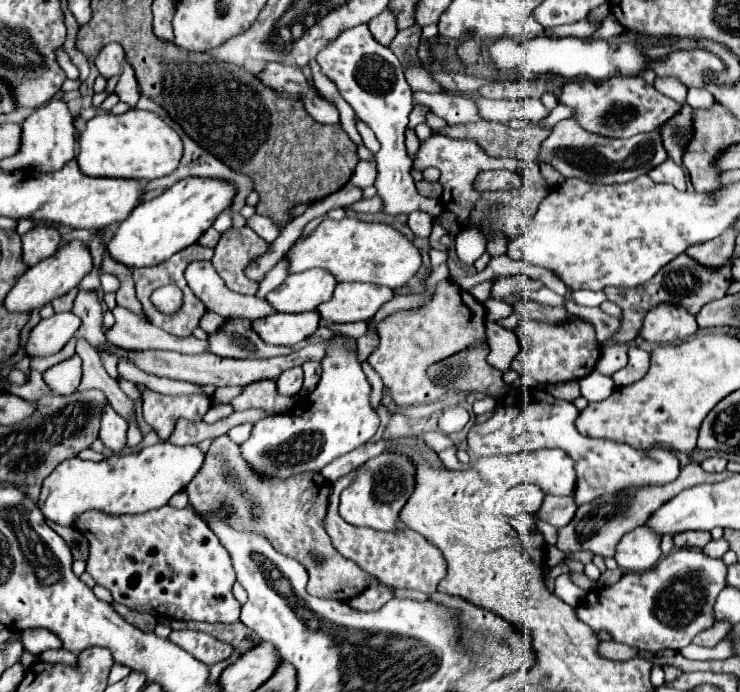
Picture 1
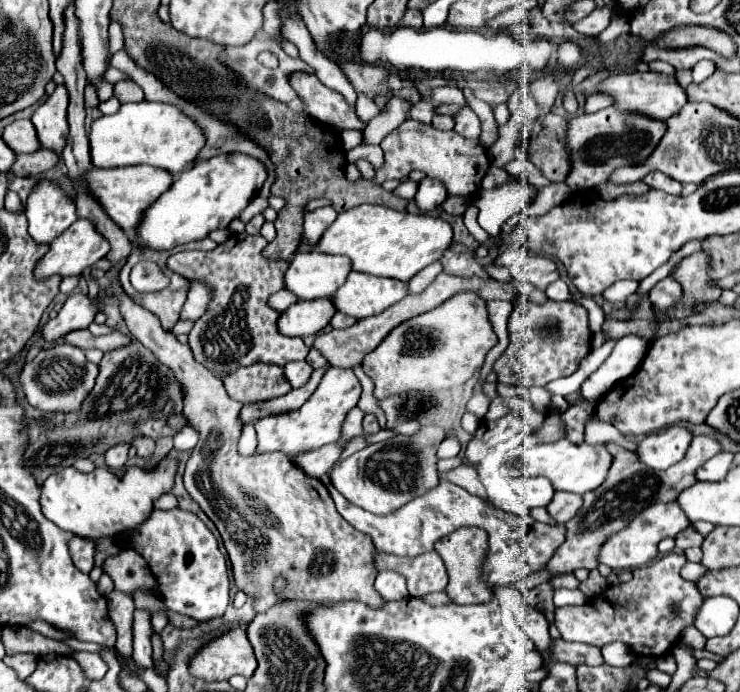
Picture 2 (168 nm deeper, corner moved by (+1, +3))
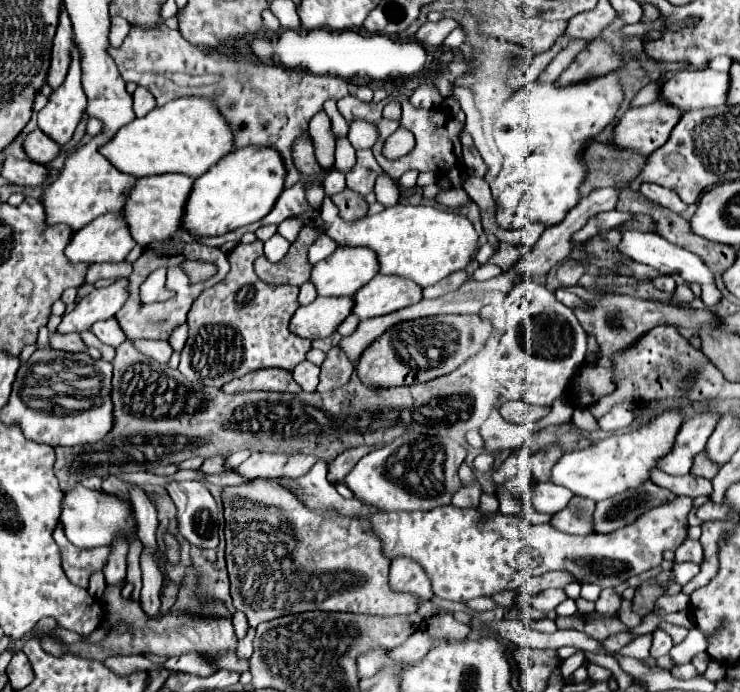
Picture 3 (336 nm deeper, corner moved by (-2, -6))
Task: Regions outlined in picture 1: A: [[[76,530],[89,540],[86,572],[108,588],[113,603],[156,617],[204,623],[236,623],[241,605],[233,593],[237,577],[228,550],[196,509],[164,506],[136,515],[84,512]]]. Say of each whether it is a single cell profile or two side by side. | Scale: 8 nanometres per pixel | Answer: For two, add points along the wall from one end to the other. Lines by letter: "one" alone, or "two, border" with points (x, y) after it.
A: one

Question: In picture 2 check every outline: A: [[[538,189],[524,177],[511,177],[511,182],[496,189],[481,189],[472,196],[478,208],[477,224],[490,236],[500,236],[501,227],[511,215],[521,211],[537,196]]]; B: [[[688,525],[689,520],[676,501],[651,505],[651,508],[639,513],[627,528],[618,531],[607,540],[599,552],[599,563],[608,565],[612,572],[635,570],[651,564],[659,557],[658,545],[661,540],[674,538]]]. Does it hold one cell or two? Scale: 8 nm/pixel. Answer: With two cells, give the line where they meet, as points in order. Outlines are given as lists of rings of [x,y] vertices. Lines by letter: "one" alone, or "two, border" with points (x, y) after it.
A: one
B: one

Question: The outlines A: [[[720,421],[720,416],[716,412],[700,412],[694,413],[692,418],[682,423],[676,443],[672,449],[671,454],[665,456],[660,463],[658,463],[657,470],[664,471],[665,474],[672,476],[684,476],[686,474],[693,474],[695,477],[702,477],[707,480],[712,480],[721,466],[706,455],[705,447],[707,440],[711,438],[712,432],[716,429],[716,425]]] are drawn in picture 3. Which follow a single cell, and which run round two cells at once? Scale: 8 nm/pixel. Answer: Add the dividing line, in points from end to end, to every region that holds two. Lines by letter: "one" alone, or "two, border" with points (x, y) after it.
A: two, border (704, 451), (699, 451), (693, 457), (689, 473)

